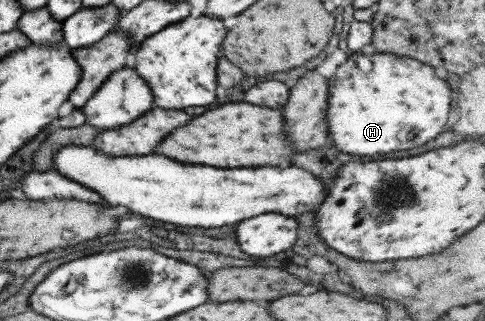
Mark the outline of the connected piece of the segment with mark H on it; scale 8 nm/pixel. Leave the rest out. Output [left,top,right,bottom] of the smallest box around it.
[326,52,453,156]

